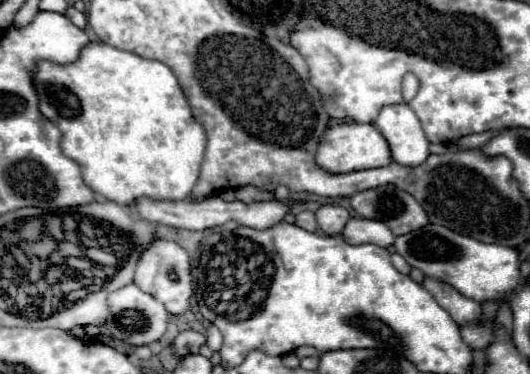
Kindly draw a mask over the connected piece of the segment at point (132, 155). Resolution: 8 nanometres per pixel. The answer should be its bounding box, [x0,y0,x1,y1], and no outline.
[32,41,206,205]

